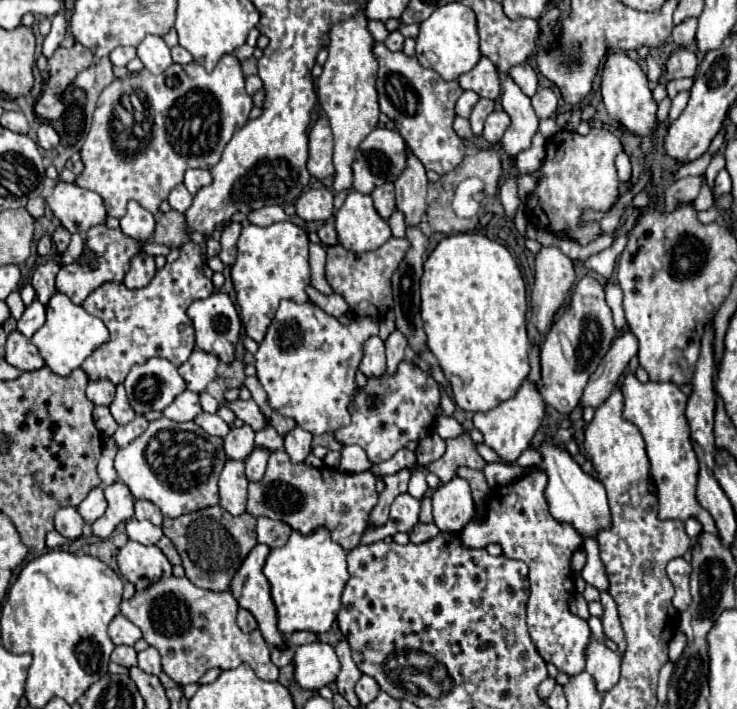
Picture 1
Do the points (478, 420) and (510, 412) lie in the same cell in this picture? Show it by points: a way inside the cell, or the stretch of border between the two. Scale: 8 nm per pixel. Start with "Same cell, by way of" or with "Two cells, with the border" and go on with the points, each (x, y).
Same cell, by way of (496, 418)

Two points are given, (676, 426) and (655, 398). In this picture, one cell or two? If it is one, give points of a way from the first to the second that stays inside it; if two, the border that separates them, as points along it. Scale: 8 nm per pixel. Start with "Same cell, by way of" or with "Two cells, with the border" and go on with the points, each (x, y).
Same cell, by way of (663, 413)

